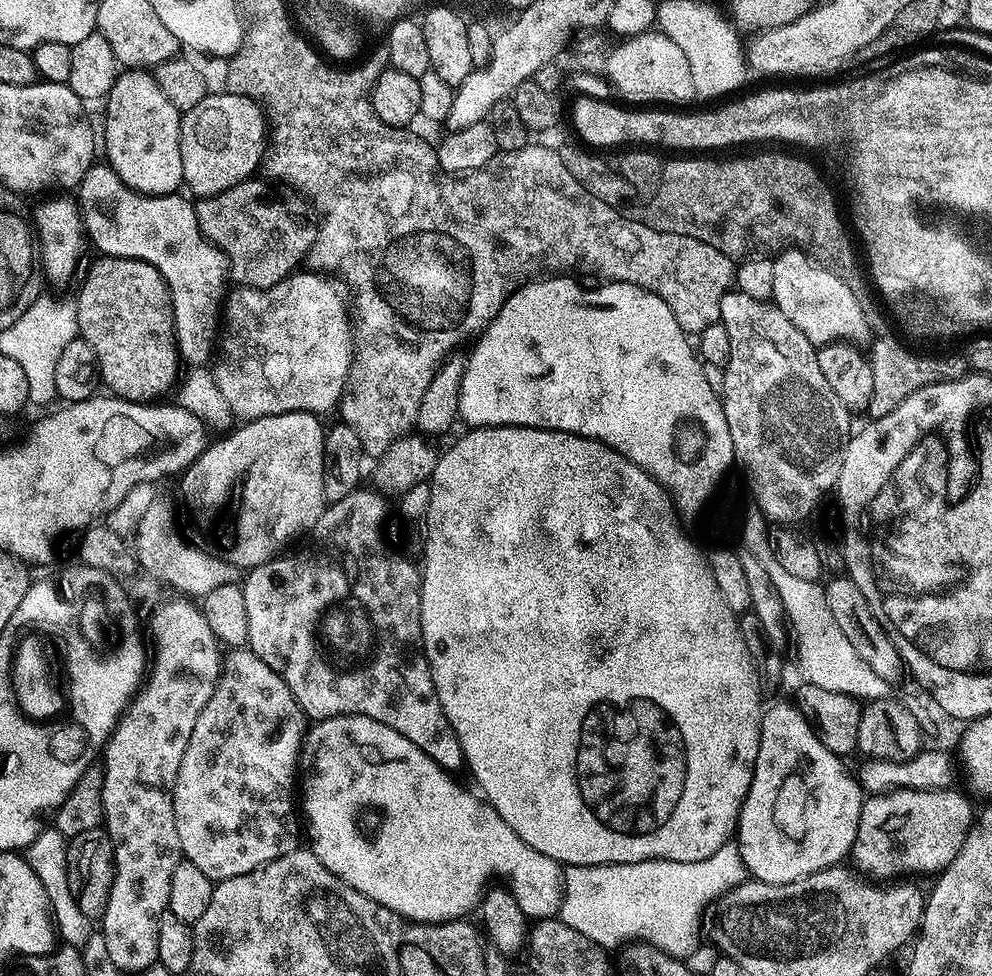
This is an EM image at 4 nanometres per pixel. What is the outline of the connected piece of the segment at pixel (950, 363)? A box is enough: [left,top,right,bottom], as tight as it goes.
[866,336,968,420]

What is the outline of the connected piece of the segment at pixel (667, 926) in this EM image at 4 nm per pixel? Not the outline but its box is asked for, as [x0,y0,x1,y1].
[559,842,746,958]

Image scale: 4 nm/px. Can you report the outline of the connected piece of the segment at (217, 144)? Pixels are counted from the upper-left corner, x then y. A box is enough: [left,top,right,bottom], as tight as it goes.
[180,90,270,198]

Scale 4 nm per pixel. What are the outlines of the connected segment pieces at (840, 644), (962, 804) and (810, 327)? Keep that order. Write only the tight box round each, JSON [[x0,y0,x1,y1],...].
[[767,555,890,702],[851,790,974,878],[772,250,869,345]]

